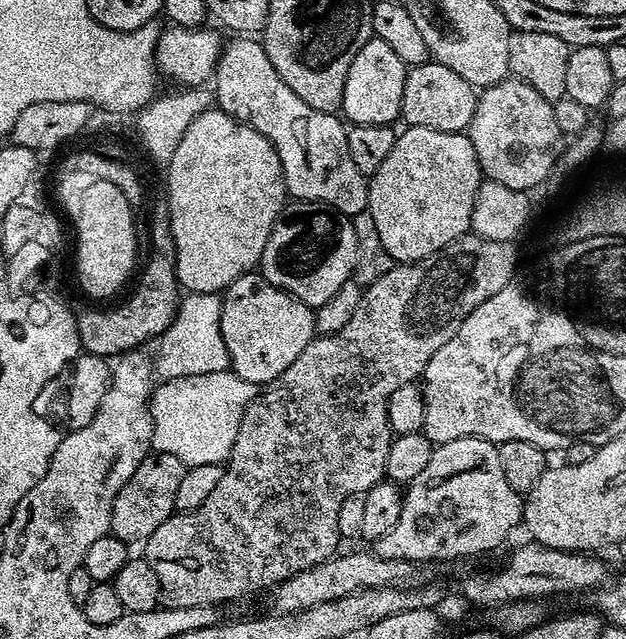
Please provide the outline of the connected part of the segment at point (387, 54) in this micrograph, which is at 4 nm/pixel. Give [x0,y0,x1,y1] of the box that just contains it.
[340,39,407,126]

